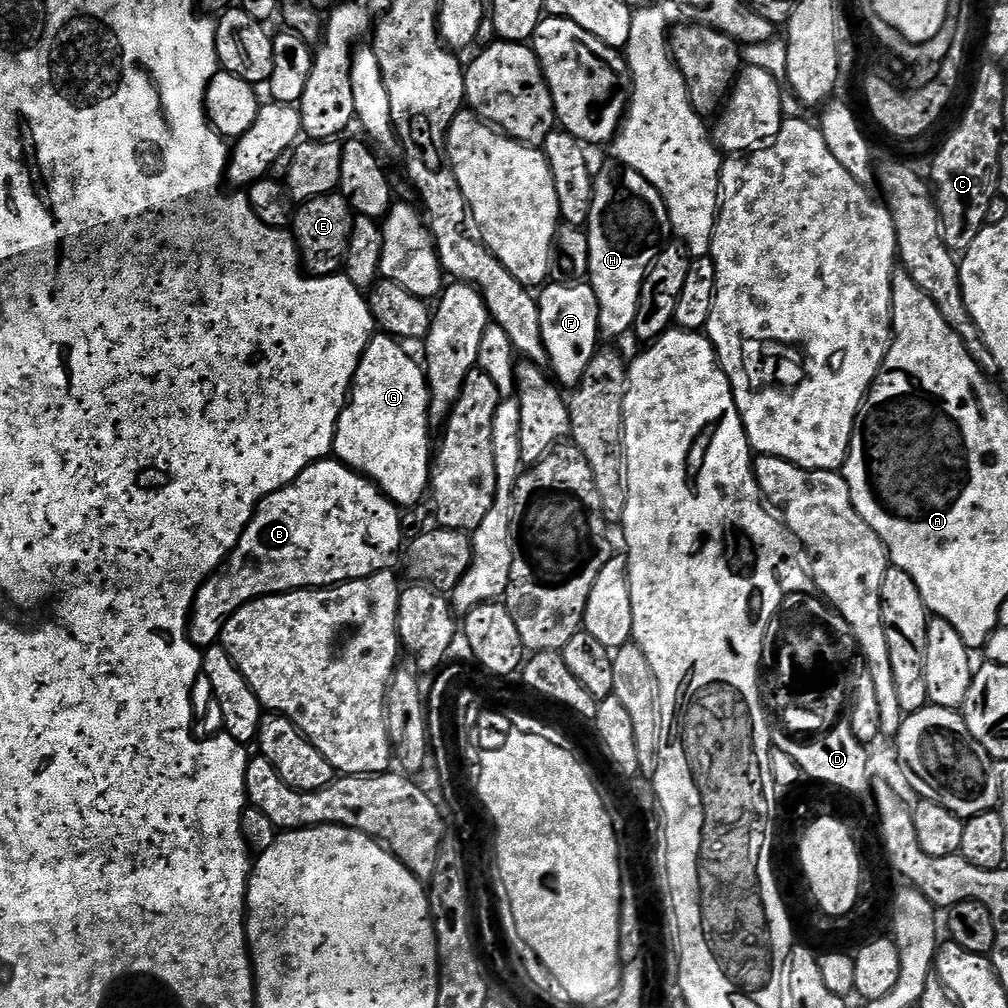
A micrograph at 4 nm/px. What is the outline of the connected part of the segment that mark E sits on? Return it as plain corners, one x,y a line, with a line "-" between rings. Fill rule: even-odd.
339,191
310,198
297,207
290,231
296,237
296,246
300,250
303,267
311,275
335,276
343,269
344,259
348,256
353,219
353,210

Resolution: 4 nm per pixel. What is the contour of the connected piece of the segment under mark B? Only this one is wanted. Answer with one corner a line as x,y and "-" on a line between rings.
325,458
306,466
294,482
279,488
262,500
246,526
238,546
223,565
216,569
198,590
188,636
203,650
219,641
224,624
239,608
259,596
275,596
278,592
299,592
301,588
332,588
347,580
366,578
375,572
391,569
396,551
405,543
401,509
389,500
371,480
348,468
335,458

